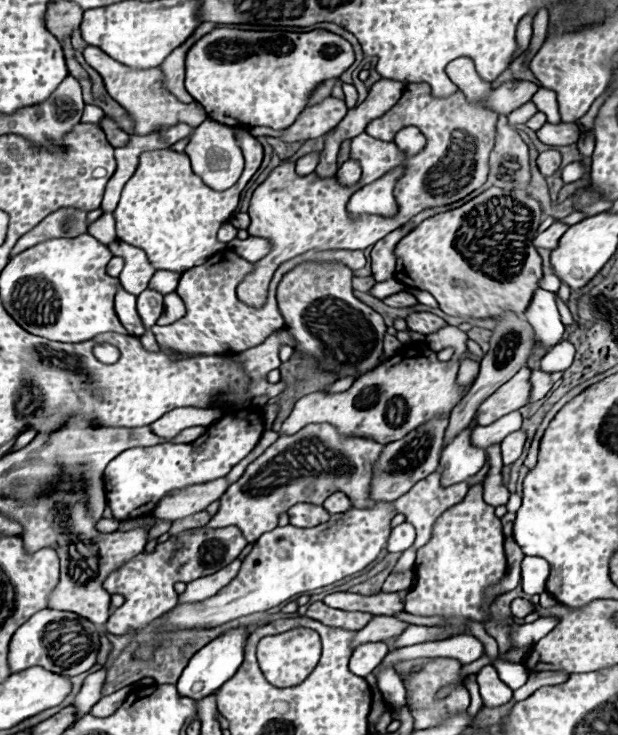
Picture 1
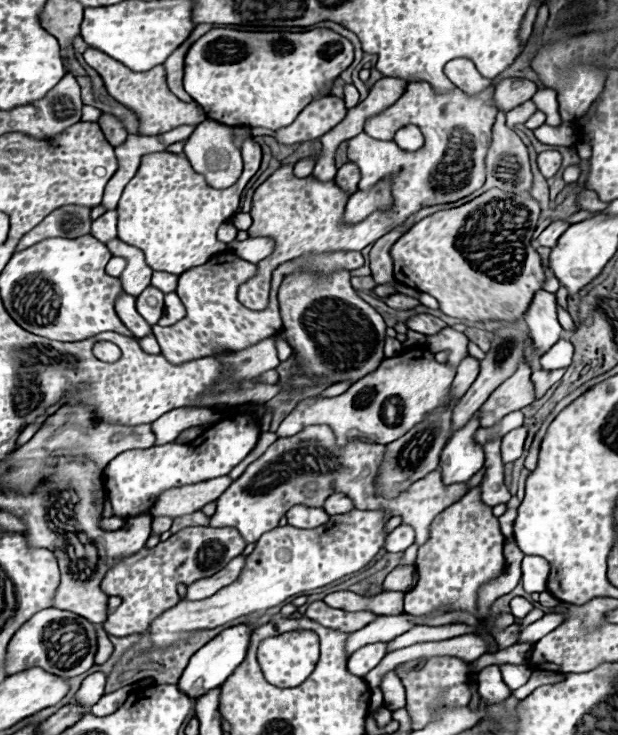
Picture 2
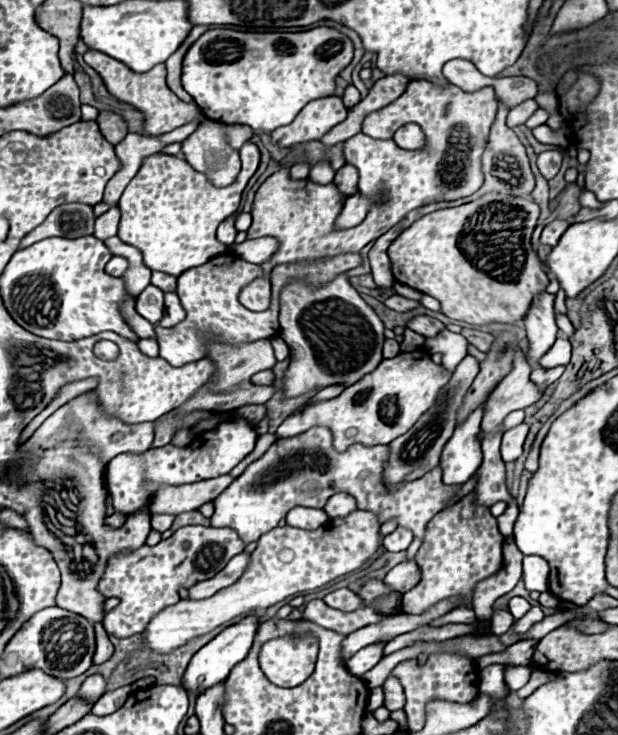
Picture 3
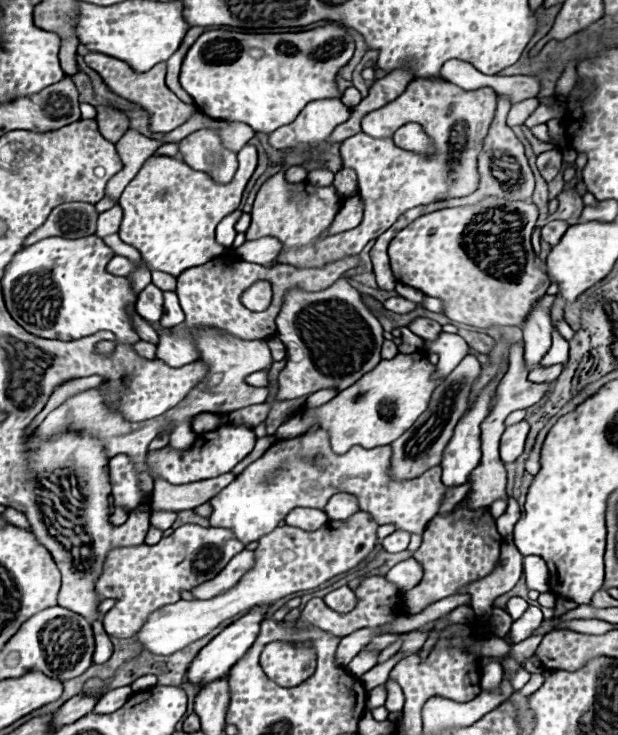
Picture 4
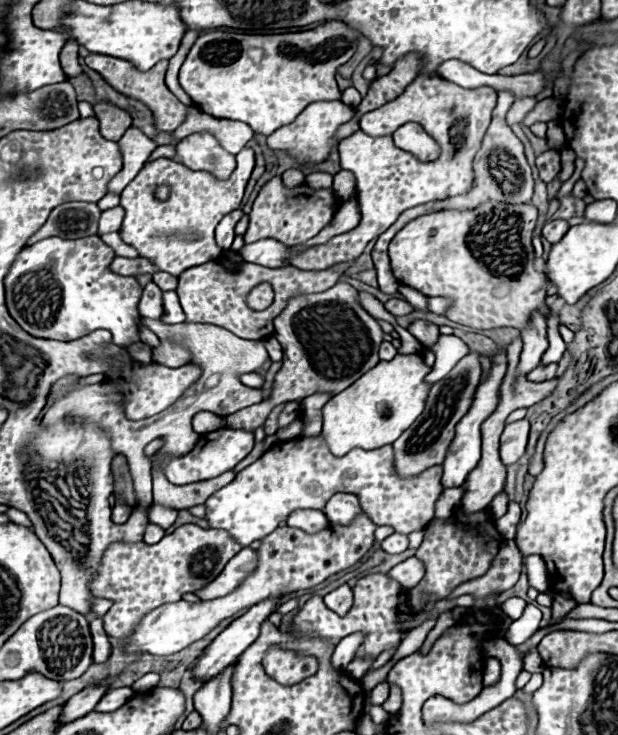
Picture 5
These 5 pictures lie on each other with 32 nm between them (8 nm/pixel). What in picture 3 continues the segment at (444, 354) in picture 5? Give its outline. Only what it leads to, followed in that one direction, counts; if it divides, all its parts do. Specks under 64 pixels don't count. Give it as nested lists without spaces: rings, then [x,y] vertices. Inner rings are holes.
[[[442,330],[436,338],[428,338],[426,344],[430,346],[430,352],[440,352],[442,354],[440,364],[449,371],[453,371],[456,364],[468,354],[468,342],[458,332]]]

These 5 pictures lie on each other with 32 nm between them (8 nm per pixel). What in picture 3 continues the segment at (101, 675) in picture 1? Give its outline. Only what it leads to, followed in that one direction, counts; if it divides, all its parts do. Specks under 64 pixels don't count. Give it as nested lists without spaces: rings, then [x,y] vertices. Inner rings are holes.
[[[90,676],[90,678],[84,680],[78,696],[84,698],[84,700],[96,702],[104,692],[106,692],[106,680],[102,676]]]

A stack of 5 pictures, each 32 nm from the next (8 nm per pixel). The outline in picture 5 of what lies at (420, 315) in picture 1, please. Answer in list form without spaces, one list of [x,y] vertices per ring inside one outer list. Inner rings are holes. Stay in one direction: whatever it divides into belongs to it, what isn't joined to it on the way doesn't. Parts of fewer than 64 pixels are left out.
[[[416,320],[416,322],[412,322],[412,324],[408,326],[408,332],[410,332],[422,346],[426,346],[426,348],[430,348],[430,346],[438,340],[438,336],[440,336],[438,326],[436,326],[436,324],[430,324],[430,322],[426,322],[426,320]]]

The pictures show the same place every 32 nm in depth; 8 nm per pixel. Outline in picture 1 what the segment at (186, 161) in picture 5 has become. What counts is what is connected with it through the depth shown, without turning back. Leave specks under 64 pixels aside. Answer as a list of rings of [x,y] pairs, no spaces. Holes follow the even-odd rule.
[[[204,120],[202,126],[194,128],[190,142],[184,150],[192,162],[192,170],[214,190],[226,190],[230,186],[234,186],[244,170],[244,158],[242,158],[242,150],[236,144],[234,138],[234,128],[232,126],[222,126],[214,120]]]

